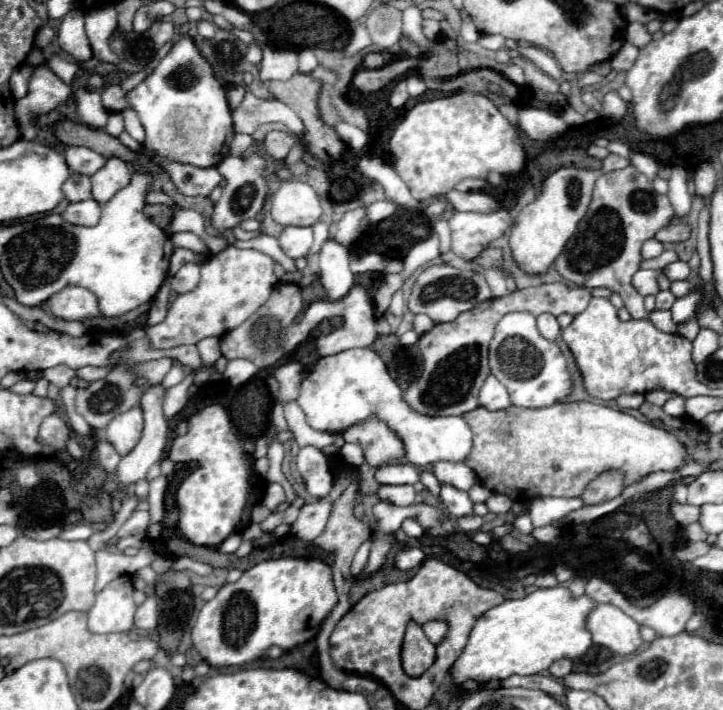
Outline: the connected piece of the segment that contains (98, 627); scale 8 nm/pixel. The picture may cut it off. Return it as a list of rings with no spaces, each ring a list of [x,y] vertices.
[[[119,576],[97,594],[89,610],[89,628],[97,634],[129,632],[133,628],[135,610],[131,576]]]

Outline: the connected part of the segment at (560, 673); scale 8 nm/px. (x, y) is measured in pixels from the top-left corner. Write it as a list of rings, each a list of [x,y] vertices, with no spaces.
[[[561,658],[561,660],[557,660],[557,662],[553,662],[553,664],[551,664],[549,672],[551,672],[555,678],[563,678],[565,674],[569,674],[569,672],[571,672],[571,668],[573,668],[571,658]]]

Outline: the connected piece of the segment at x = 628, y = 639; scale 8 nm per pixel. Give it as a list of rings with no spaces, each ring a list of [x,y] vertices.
[[[597,604],[589,612],[585,626],[591,632],[593,642],[609,648],[613,654],[627,656],[643,644],[639,624],[613,604]]]

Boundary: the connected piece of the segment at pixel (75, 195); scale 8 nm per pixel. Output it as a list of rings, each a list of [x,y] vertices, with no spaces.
[[[71,174],[67,182],[63,184],[63,194],[69,202],[81,202],[91,198],[91,178],[89,176],[79,176]]]

